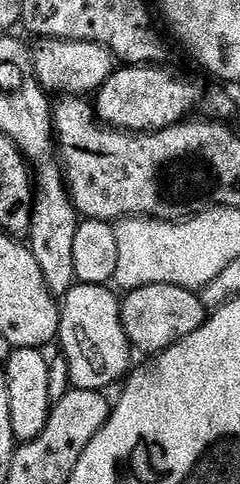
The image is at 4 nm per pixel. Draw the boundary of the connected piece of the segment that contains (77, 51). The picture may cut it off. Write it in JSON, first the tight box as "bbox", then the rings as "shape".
{"bbox":[31,38,115,98],"shape":[[[37,38],[32,42],[34,43],[31,44],[33,69],[46,93],[58,92],[56,95],[61,98],[66,96],[89,98],[105,85],[107,78],[111,78],[115,71],[113,52],[102,44],[86,40],[52,38]]]}

